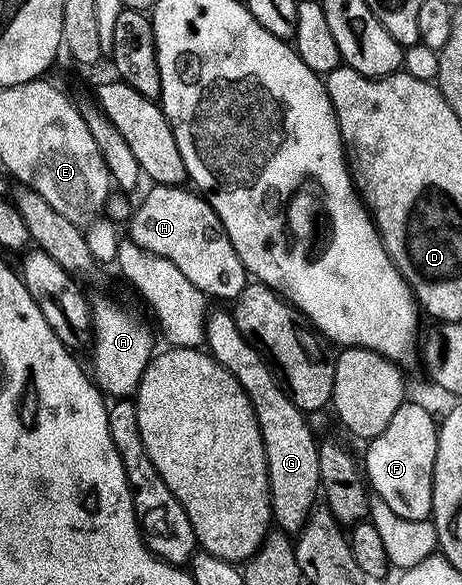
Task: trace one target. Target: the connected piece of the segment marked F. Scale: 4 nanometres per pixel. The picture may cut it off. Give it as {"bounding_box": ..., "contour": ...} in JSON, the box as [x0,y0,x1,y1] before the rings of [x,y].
{"bounding_box":[361,400,439,520],"contour":[[[405,400],[397,412],[393,412],[393,420],[385,428],[385,432],[366,443],[367,455],[362,455],[361,462],[370,489],[397,516],[405,516],[405,520],[428,520],[433,508],[433,472],[435,457],[439,447],[439,426],[437,418],[430,414],[419,402]]]}

